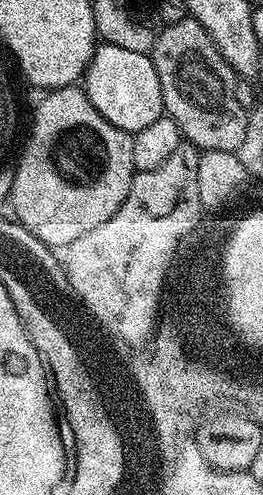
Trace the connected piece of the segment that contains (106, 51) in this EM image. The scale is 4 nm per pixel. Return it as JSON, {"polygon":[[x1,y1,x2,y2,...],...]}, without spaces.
{"polygon":[[101,42,88,63,82,86,94,109,98,109,110,125,123,131,135,133,146,129,146,125,158,121,158,117,165,114,162,85,158,85,158,73,152,64,151,54,134,53,134,49]]}

